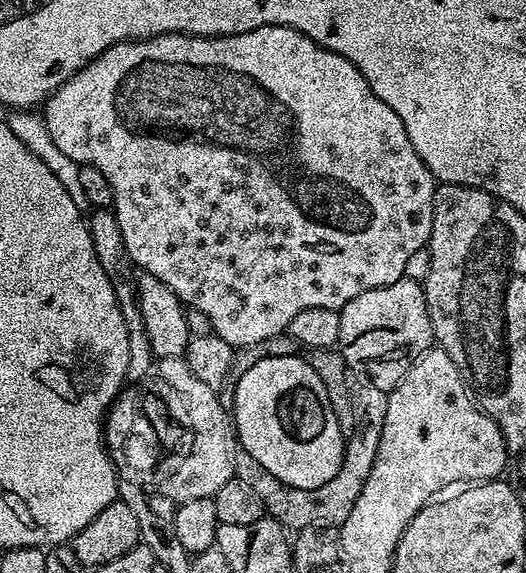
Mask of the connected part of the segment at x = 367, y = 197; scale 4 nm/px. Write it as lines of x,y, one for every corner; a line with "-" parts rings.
264,25
255,27
255,31
226,37
192,37
190,33
164,33
158,37
146,37
139,41
120,41
107,47
107,51
103,51
91,63
87,63
75,75
71,75
71,79
63,82
49,96
48,101
44,102
43,118
55,146
59,147
59,150
63,151
68,159
76,161
79,165
99,167
99,171
103,171
107,183
111,183
117,222
121,232
121,242
125,245
126,258
132,264
134,261
140,272
155,275
155,279
167,283
167,287
171,287
171,291
175,291
178,299
188,308
203,311
203,315
207,315
211,319
213,332
217,337
234,347
261,345
264,341
279,336
280,333
282,336
288,330
291,319
295,319
295,315
299,315
299,311
307,311
307,307
327,307
339,311
344,305
351,303
351,299
355,299
355,295
363,295
363,291
371,291
375,287
383,287
402,280
405,277
407,255
412,255
429,244
431,223
433,222
435,178
432,171
423,163
423,159
419,159
415,147
411,147
411,139
407,139
403,119
399,119
399,115
395,115
395,111
391,111
391,107
387,107
387,103
383,103
383,99
379,99
375,95
375,91
371,91
367,79
363,79
363,75
359,71
359,67
355,67
355,63
343,59
343,55
315,43
307,35
303,35
291,27

